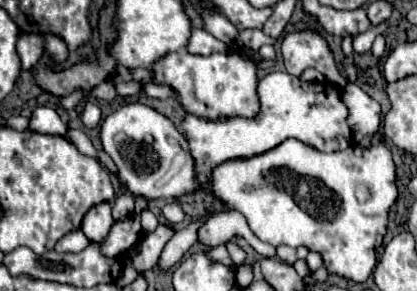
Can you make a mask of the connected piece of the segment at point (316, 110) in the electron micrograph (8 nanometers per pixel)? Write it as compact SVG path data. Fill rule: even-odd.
M277 71L259 80L257 92L261 100L261 112L253 120L233 118L207 122L197 116L185 116L181 122L181 132L195 162L195 178L199 188L205 190L211 186L211 174L219 164L233 158L253 158L265 154L289 138L297 138L303 144L317 148L319 152L345 150L351 144L353 132L347 124L347 108L337 86L327 84L325 94L325 84L301 82L287 72Z

